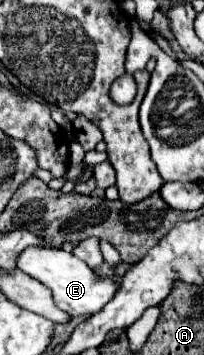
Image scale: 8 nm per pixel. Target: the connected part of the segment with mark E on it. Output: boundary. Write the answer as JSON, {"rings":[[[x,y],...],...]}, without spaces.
{"rings":[[[28,247],[26,251],[20,253],[16,265],[18,265],[20,271],[24,271],[30,277],[44,283],[54,293],[56,305],[60,309],[68,311],[72,317],[76,317],[76,315],[88,315],[90,317],[96,311],[102,311],[104,305],[120,289],[120,283],[116,283],[112,277],[106,277],[106,275],[100,275],[100,273],[92,271],[82,259],[74,257],[72,253],[68,253],[64,249],[56,249],[56,247],[54,249]]]}

